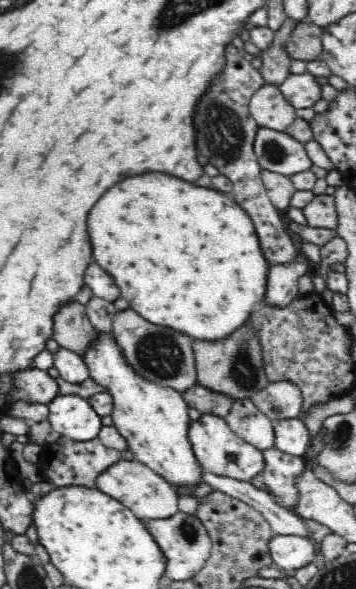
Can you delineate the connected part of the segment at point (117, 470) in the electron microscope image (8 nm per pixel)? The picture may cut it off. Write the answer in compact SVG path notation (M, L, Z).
M122 459L120 462L109 466L98 475L95 488L124 506L128 506L139 519L165 519L179 511L179 497L176 495L175 487L156 471L138 460L127 461Z

